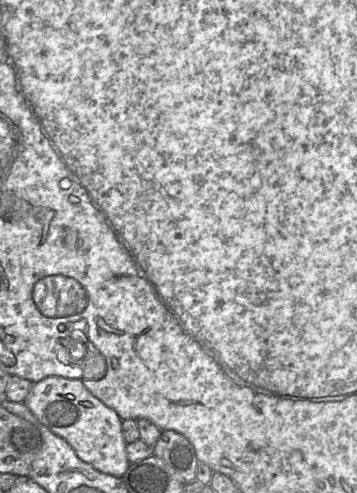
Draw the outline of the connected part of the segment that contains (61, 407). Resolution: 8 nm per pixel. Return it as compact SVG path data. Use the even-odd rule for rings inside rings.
M47 377L36 383L24 403L50 431L64 439L84 462L100 472L123 477L129 467L122 419L77 379Z

